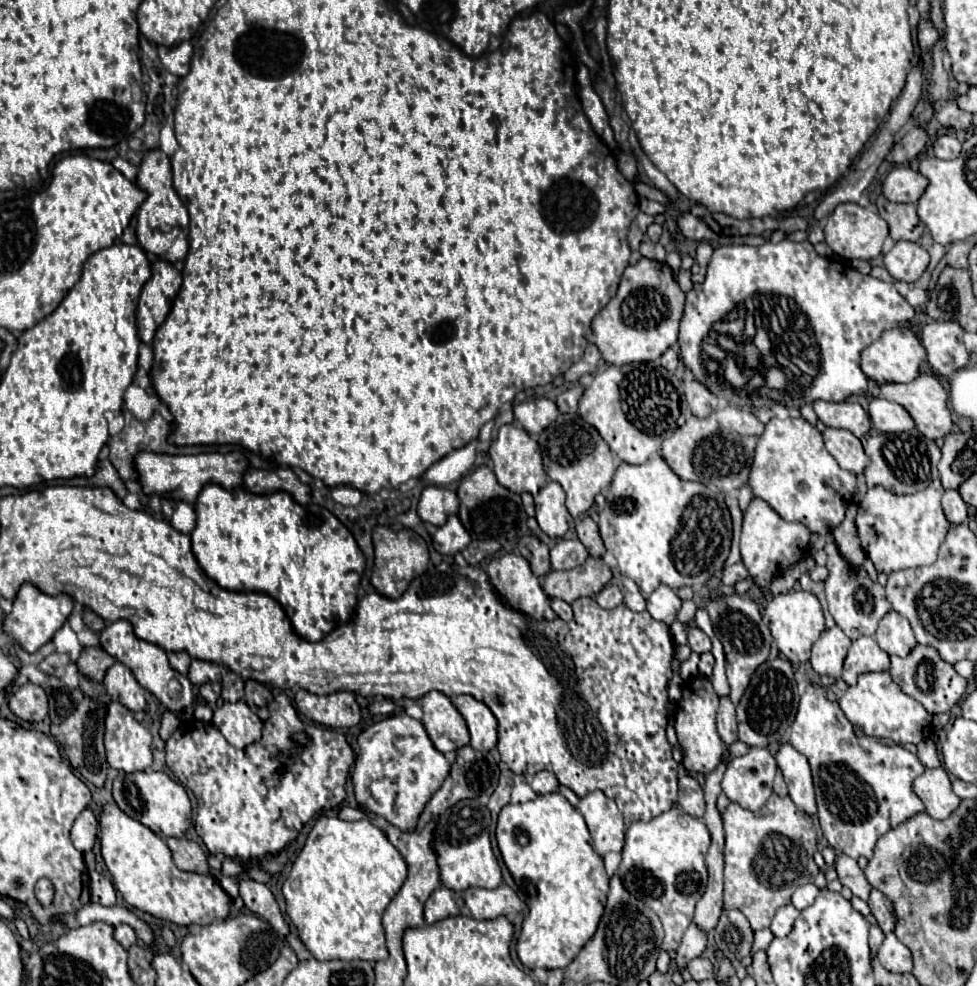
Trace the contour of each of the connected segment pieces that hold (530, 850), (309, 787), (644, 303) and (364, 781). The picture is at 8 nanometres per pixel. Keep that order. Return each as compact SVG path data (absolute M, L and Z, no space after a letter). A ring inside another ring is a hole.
M559 792L537 796L525 804L507 804L499 812L497 844L529 906L529 916L523 920L523 930L517 940L517 956L521 964L531 970L557 970L569 966L569 962L577 956L577 950L581 950L581 946L585 946L585 942L589 942L589 938L597 932L601 910L605 910L605 894L609 892L603 858L591 848L591 836L583 816Z
M285 694L275 696L275 700L269 704L269 714L271 716L263 726L263 738L241 754L237 754L237 750L223 738L223 734L219 734L213 724L199 720L183 722L167 740L167 766L173 770L175 778L183 786L191 786L193 794L197 796L199 804L195 830L207 846L207 860L211 868L219 870L225 858L259 858L267 852L281 852L287 842L297 838L303 824L321 812L337 810L345 800L345 782L353 764L353 750L343 732L301 722L297 710ZM303 728L315 728L315 744L297 746L291 742L291 734L301 732Z
M641 258L635 266L625 268L615 298L593 318L587 340L593 342L601 350L603 360L613 366L655 360L677 342L683 304L685 294L677 286L671 268L665 262Z
M395 714L375 722L357 740L359 754L351 774L355 800L403 832L415 830L425 804L449 774L449 760L433 746L423 724L407 714Z

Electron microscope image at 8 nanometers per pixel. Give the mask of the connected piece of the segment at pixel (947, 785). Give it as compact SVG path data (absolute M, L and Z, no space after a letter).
M943 766L927 768L921 776L917 776L913 782L913 790L925 804L925 812L937 820L949 818L961 802L953 792L949 774Z

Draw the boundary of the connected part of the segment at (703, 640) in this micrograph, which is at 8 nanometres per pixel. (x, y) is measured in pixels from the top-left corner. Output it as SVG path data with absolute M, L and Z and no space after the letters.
M687 628L689 634L689 646L693 652L703 654L703 652L711 652L711 640L707 638L707 634L699 628Z

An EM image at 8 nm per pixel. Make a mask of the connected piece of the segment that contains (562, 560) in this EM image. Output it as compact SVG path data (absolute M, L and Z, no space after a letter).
M561 540L551 548L551 564L555 570L569 570L585 564L589 552L579 540Z

